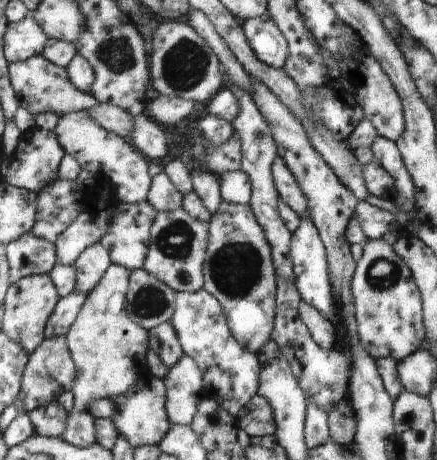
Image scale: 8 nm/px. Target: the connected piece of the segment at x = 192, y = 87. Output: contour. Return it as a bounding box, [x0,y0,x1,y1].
[147,19,225,104]

